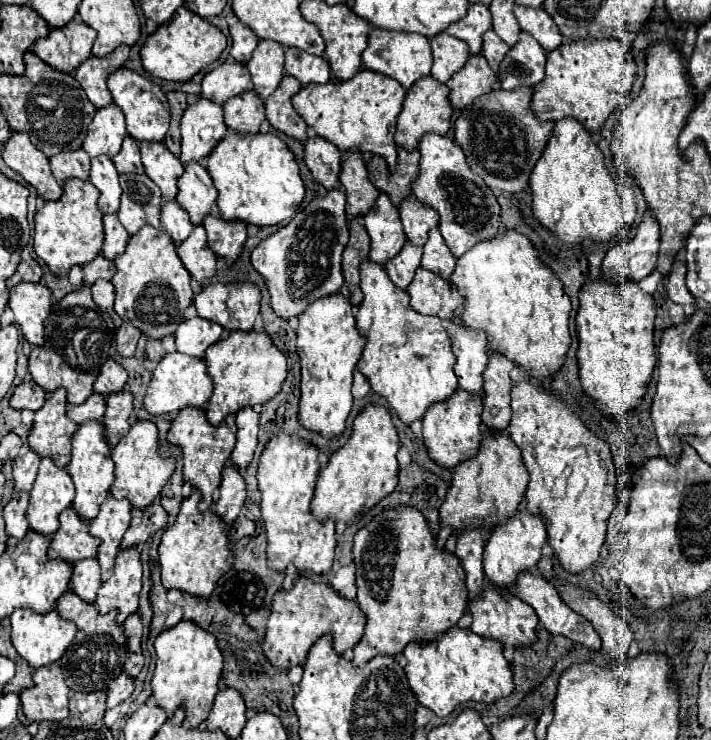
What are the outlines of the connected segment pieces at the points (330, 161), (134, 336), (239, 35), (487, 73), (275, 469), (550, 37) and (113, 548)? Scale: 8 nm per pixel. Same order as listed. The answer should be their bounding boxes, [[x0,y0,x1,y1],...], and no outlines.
[[305,137,341,191],[115,321,141,357],[231,23,259,63],[447,57,497,109],[259,433,335,575],[515,5,567,53],[89,497,131,581]]

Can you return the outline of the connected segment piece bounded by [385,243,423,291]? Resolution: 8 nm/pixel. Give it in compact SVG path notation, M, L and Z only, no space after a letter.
M405 243L405 247L401 249L401 253L397 257L393 257L385 269L389 279L399 287L399 289L407 289L409 283L413 281L413 275L417 271L417 267L421 265L421 255L423 249L421 247L413 247L411 243Z

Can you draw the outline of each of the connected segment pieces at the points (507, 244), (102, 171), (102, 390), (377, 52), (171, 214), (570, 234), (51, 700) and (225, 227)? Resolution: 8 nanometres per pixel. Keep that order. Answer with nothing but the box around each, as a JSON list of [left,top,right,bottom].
[[449,231,571,381],[89,155,121,215],[93,359,127,395],[363,29,431,89],[161,201,193,247],[529,117,635,247],[19,663,69,721],[203,217,247,265]]

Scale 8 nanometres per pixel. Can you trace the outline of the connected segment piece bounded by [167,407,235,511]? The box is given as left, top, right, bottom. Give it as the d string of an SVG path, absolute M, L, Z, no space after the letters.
M193 407L181 409L179 417L173 421L173 425L169 429L167 441L181 449L181 453L183 453L183 479L187 483L191 483L191 487L201 493L199 509L209 511L213 505L213 493L221 483L221 471L229 463L231 451L235 445L235 415L229 415L227 423L213 427L213 425L209 425L205 411L193 409Z

